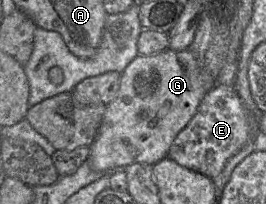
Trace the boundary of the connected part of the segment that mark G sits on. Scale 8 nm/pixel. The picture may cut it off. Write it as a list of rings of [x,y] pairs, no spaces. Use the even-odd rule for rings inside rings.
[[[169,48],[149,56],[138,54],[138,56],[121,73],[120,89],[115,99],[106,106],[101,125],[96,138],[90,145],[90,154],[88,162],[91,168],[97,172],[124,170],[125,167],[133,163],[146,163],[154,165],[168,155],[171,144],[176,135],[190,122],[196,113],[204,96],[216,85],[215,79],[197,62],[195,56],[189,50],[174,51]]]

